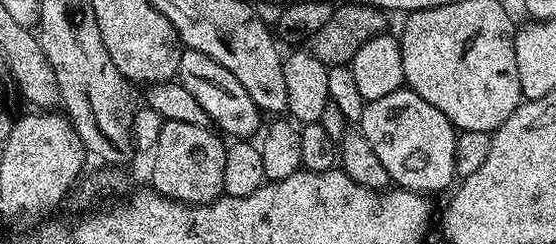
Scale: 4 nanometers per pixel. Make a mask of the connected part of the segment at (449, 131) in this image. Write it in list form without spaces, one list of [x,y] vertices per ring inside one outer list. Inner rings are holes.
[[[403,86],[392,94],[384,94],[384,98],[369,101],[360,121],[360,131],[399,189],[427,194],[442,192],[455,183],[459,133],[447,116],[424,102],[412,89]]]

